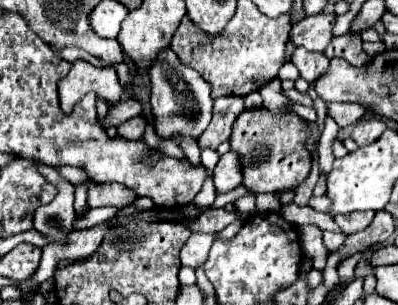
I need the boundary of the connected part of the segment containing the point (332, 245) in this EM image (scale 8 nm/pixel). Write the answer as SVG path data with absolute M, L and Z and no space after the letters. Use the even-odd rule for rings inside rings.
M324 232L324 244L326 244L328 252L338 252L344 246L346 238L348 238L348 234L342 234L342 232L338 232L338 234Z

